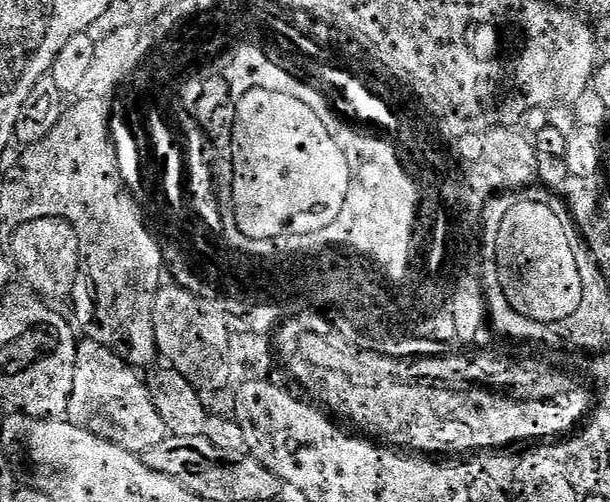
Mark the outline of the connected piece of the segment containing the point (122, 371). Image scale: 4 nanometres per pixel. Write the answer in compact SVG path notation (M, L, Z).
M89 339L79 340L78 350L76 351L76 371L74 372L74 378L72 379L72 395L68 399L68 411L65 415L65 420L71 421L76 427L80 427L84 431L88 431L92 435L96 435L100 439L105 441L111 441L116 443L120 447L124 447L129 453L135 455L143 455L148 452L150 447L161 443L168 435L168 423L164 419L160 419L160 411L156 411L154 406L154 394L149 384L145 385L142 382L142 377L125 361L122 357L117 357L119 354L115 350L109 349L104 343L96 343Z

